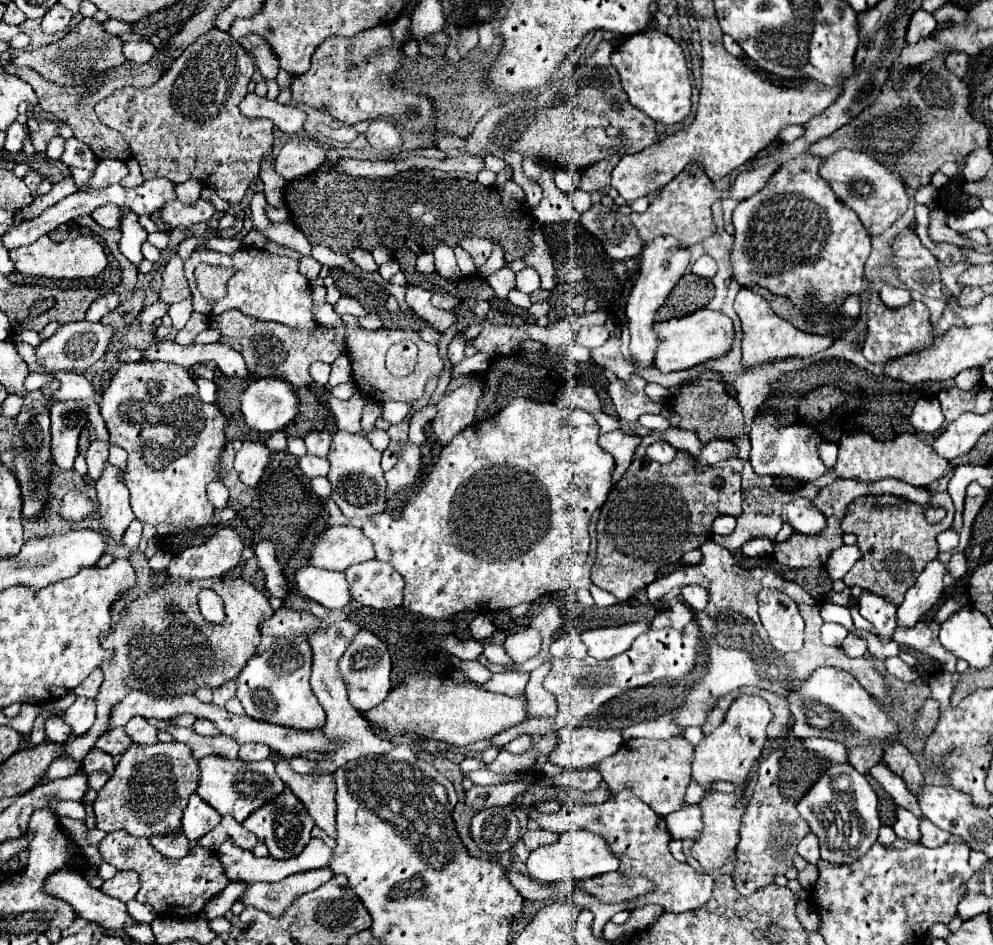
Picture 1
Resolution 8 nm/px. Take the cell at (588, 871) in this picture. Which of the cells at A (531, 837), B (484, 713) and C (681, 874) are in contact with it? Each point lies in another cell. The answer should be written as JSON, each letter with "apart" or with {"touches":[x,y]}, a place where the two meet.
{"A":{"touches":[546,845]},"B":"apart","C":{"touches":[599,835]}}

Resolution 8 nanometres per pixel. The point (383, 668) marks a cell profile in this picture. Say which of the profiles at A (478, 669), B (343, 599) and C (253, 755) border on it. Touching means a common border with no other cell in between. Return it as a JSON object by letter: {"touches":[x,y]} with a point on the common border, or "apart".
{"A":"apart","B":"apart","C":"apart"}

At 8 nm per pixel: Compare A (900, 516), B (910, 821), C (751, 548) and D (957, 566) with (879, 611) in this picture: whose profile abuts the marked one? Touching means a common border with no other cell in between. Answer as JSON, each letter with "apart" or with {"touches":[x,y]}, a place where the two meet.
{"A":{"touches":[880,595]},"B":"apart","C":"apart","D":"apart"}

